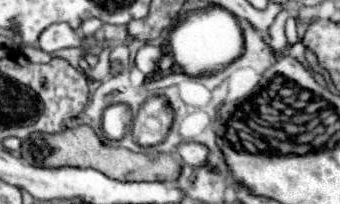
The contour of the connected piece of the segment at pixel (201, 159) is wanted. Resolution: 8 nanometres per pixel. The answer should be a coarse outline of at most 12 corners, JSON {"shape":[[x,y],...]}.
{"shape":[[180,142],[180,158],[194,166],[208,166],[208,148],[198,142]]}

